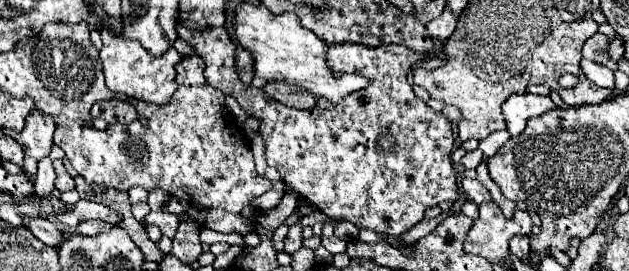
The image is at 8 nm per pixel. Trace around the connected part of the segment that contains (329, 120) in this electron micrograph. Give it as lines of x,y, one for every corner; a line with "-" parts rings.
176,25
176,33
178,33
184,41
188,41
190,45
194,45
194,49
198,51
198,55
204,59
204,63
206,63
206,69
204,69
206,81
210,81
210,85
216,87
216,89
220,89
222,93
234,95
234,97
238,99
240,107
242,107
250,117
260,117
260,119
262,119
260,133
262,133
262,137
264,137
264,141
266,141
266,161
268,161
268,165
274,167
274,169
282,175
282,181
284,181
288,187
292,187
294,191
298,191
306,201
310,201
310,205
314,205
314,207
320,209
322,213
326,213
326,215
330,215
330,217
336,217
336,219
346,219
346,221
354,223
358,229
372,229
372,231
384,233
384,235
388,235
388,243
392,243
394,247
398,247
398,249
404,251
408,245
400,243
400,241
396,239
396,235
404,233
406,229
410,229
412,225
416,225
418,221
422,221
422,219
424,219
424,211
426,211
428,207
438,205
438,203
442,203
442,201
456,201
456,199
460,197
460,191
458,191
458,185
456,185
456,171
454,171
452,161
450,161
450,153
454,151
454,139
452,139
450,121
448,121
442,113
430,109
428,103
424,103
420,97
416,97
414,91
412,91
412,85
406,81
406,75
408,75
408,69
412,67
412,63
420,63
420,61
424,61
424,59
434,59
436,55
434,55
432,51
430,51
430,53
414,53
414,49
406,49
404,45
380,45
380,47
364,47
364,45
350,45
350,43
346,43
346,45
332,45
332,47
328,49
328,65
330,65
330,68
339,73
358,72
372,79
370,87
346,95
346,97
344,97
342,101
338,101
332,109
320,109
320,107
314,107
314,109
294,109
294,107
282,105
280,101
274,101
274,99
266,97
266,93
264,93
262,89
256,89
254,85
242,85
242,81
238,81
238,71
234,69
236,45
234,45
234,41
232,41
232,37
230,37
230,33
228,33
226,27
212,29
212,37
208,37
208,45
206,45
204,39
200,37
200,33
194,33
194,31
186,29
184,25

